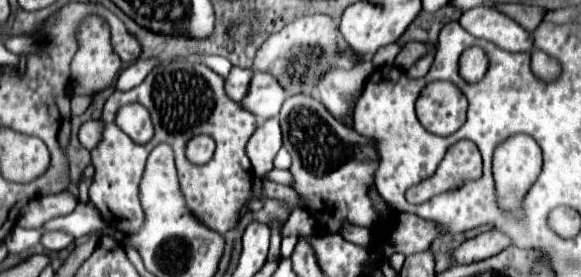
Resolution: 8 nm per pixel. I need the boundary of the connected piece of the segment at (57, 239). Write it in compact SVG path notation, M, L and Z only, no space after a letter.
M53 231L53 233L47 233L41 243L43 243L43 247L49 249L49 251L61 251L61 249L65 249L69 243L73 243L73 237L71 237L69 233Z

